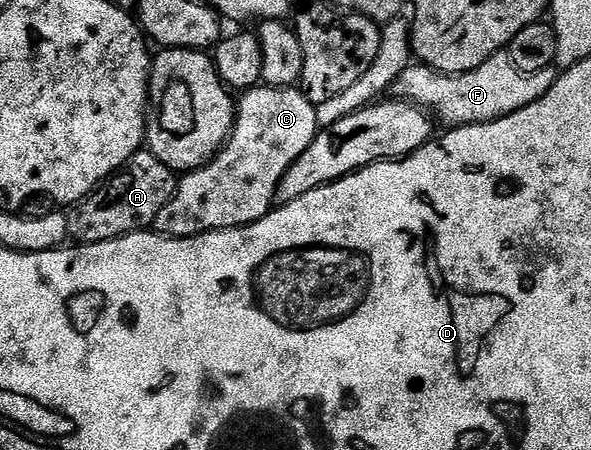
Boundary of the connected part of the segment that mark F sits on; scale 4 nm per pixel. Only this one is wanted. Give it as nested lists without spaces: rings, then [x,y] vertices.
[[[500,53],[477,65],[477,69],[460,75],[446,75],[444,71],[435,71],[432,67],[422,65],[409,66],[405,73],[401,73],[401,77],[397,77],[393,95],[396,100],[414,103],[423,108],[438,122],[440,119],[447,123],[443,125],[448,128],[468,127],[478,123],[492,123],[517,109],[525,109],[525,105],[545,97],[556,78],[554,66],[541,69],[537,73],[521,73],[521,69],[513,65],[506,53]]]

